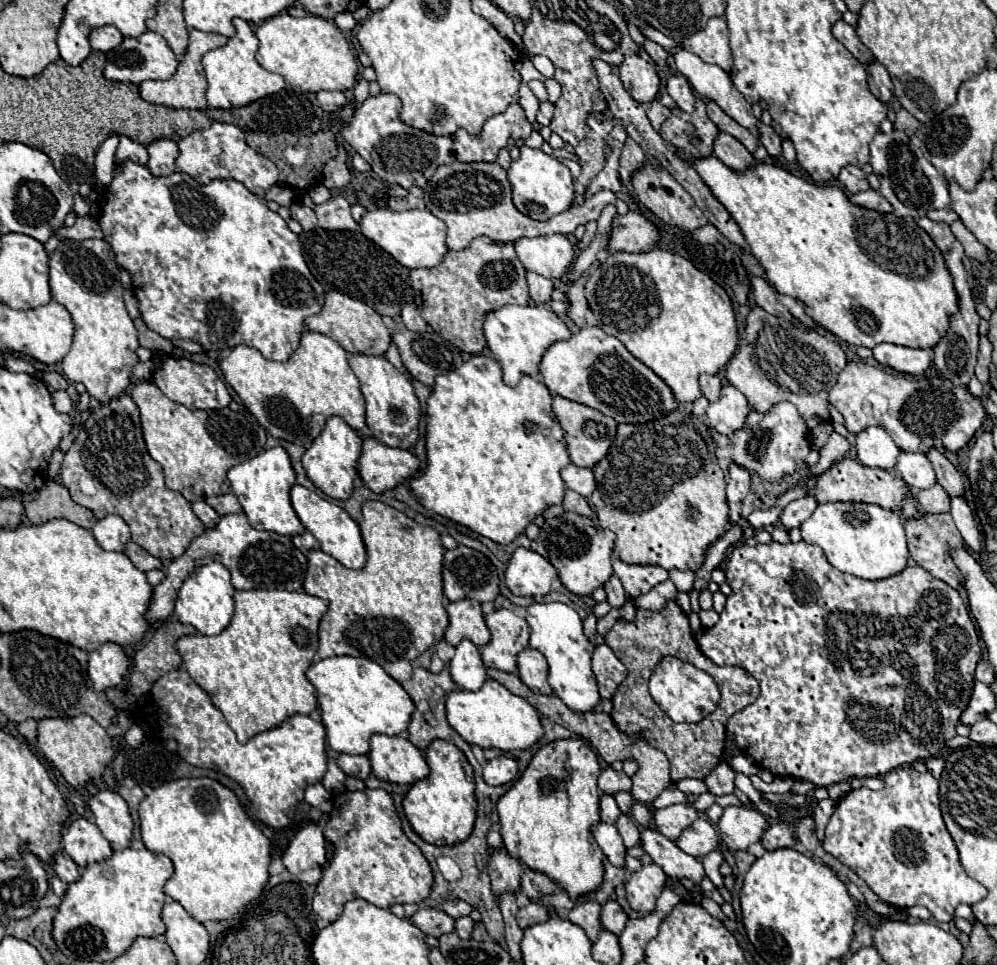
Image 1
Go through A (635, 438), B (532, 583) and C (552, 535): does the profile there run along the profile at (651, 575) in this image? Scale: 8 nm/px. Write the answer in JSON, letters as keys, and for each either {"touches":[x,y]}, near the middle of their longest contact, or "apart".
{"A":{"touches":[640,564]},"B":"apart","C":{"touches":[612,565]}}

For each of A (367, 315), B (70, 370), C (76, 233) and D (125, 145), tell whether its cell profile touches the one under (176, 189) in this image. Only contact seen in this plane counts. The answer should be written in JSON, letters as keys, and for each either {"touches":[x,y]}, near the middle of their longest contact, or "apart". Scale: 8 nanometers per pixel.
{"A":{"touches":[314,313]},"B":{"touches":[112,252]},"C":{"touches":[100,228]},"D":{"touches":[133,161]}}

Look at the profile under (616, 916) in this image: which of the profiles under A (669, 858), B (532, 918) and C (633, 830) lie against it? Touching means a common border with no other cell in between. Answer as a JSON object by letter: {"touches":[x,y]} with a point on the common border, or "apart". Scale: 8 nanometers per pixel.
{"A":"apart","B":"apart","C":"apart"}

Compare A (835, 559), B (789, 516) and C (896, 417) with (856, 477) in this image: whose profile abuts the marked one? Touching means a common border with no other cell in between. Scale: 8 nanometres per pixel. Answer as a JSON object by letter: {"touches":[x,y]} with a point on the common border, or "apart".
{"A":{"touches":[862,502]},"B":{"touches":[815,497]},"C":"apart"}

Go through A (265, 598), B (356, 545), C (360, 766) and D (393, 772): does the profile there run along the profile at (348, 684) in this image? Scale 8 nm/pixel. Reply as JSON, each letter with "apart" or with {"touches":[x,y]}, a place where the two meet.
{"A":{"touches":[312,686]},"B":"apart","C":{"touches":[351,754]},"D":{"touches":[382,734]}}

